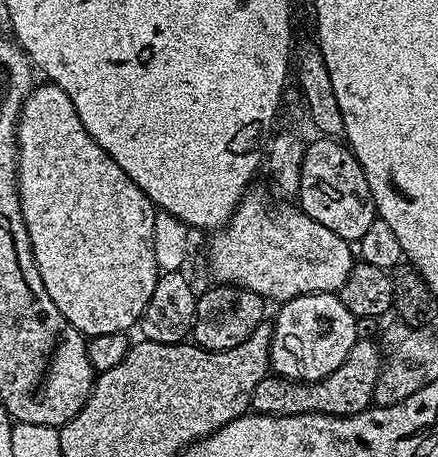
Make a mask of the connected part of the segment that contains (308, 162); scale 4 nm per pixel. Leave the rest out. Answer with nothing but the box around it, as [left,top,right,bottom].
[298,136,378,244]

